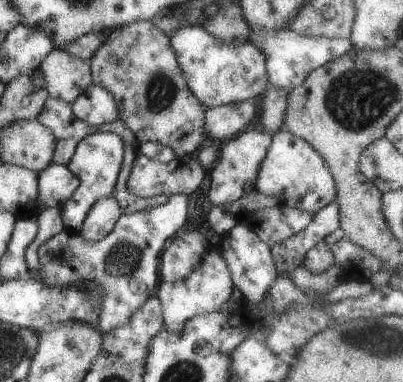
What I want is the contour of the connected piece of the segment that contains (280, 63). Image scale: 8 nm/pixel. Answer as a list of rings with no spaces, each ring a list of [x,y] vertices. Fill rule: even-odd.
[[[291,29],[279,30],[273,34],[253,31],[249,41],[253,42],[265,56],[268,82],[272,86],[287,91],[301,85],[314,69],[325,65],[328,61],[344,56],[353,47],[350,38],[302,36]]]

